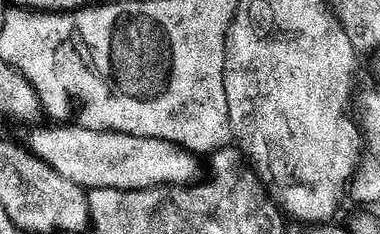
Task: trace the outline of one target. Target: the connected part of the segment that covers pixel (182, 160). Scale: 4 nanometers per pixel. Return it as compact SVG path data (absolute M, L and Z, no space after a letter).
M87 126L44 127L33 134L30 150L85 190L113 188L119 192L141 192L147 188L188 186L200 172L196 161L199 159L193 153L165 140L147 140L121 132L95 132Z

